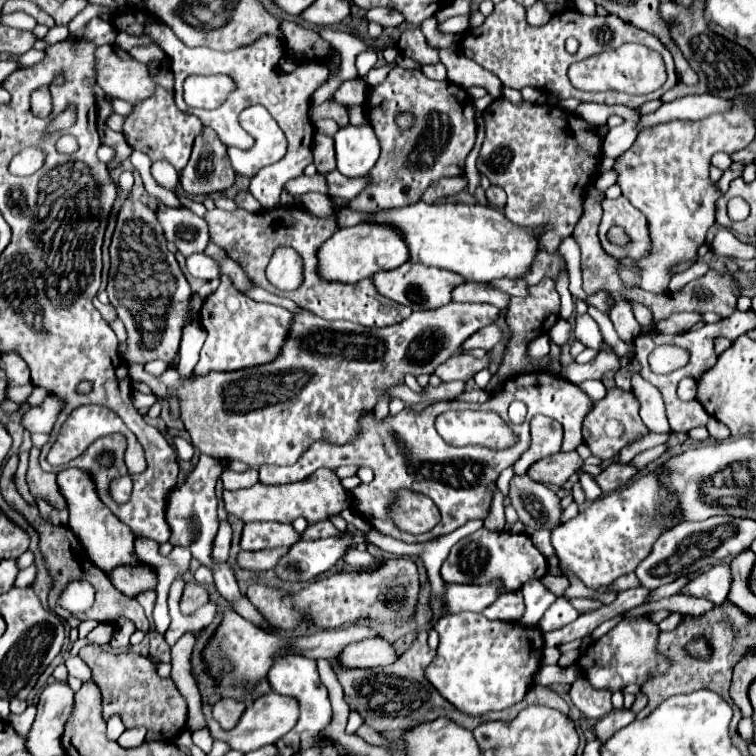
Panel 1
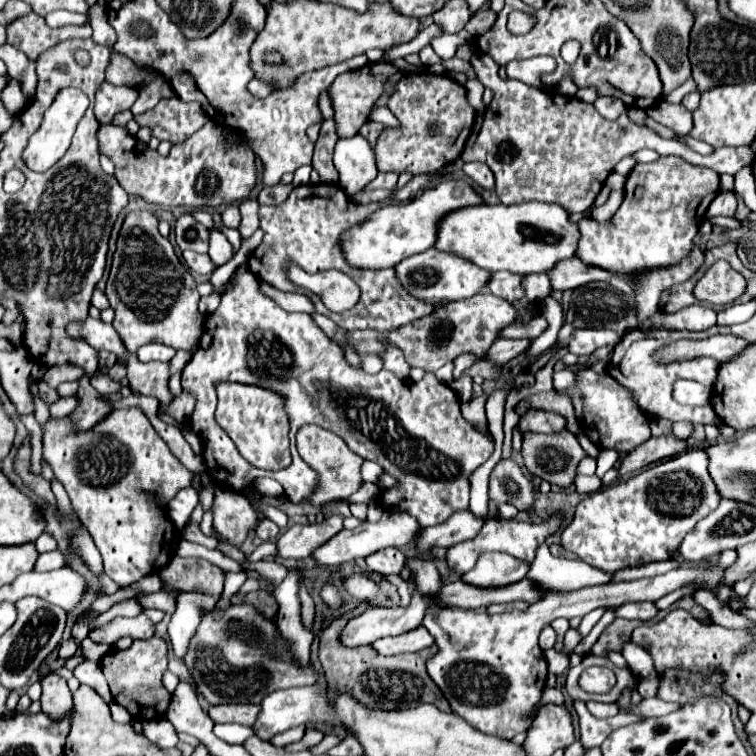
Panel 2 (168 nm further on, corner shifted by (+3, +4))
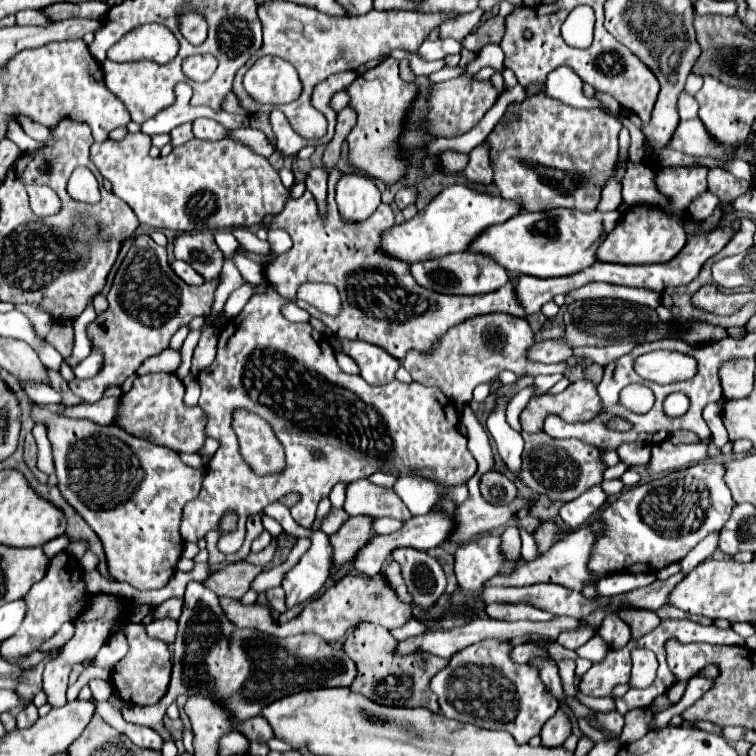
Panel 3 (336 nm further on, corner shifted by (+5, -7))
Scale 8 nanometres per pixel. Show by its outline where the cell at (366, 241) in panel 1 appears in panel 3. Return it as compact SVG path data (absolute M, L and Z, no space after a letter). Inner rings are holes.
M463 184L447 186L421 212L417 212L415 218L385 230L381 234L381 252L385 252L385 256L389 258L397 258L407 264L441 258L453 252L463 252L477 232L483 232L493 224L505 222L515 214L519 214L519 208L509 200L479 194Z

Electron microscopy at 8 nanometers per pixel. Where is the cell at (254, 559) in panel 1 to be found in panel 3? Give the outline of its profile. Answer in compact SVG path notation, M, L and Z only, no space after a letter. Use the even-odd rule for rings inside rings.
M365 516L349 518L335 534L329 536L329 544L333 548L333 554L331 554L333 566L339 568L351 562L357 548L361 548L361 544L365 544L365 540L369 538L373 538L371 518L365 518Z

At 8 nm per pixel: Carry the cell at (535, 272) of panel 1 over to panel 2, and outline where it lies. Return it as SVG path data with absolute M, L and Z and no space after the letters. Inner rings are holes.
M577 257L559 261L547 275L549 275L555 291L577 289L585 283L607 281L607 277L611 277L611 273L607 273L605 269L595 269L595 265L587 265L587 263L579 261Z

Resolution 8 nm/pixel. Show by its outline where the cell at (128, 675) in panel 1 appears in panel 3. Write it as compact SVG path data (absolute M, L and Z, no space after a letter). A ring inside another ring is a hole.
M135 624L129 630L139 630L139 636L129 636L129 654L113 668L111 680L115 684L117 696L123 702L137 706L151 706L157 704L167 694L171 676L171 652L165 642L149 638L143 626Z

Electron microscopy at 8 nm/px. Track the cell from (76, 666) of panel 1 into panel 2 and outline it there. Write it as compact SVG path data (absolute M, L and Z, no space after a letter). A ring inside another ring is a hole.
M93 661L81 663L81 665L75 669L75 677L77 677L81 683L93 687L107 703L113 701L113 697L111 697L111 693L109 693L109 687L107 687L107 679L103 677L103 671L101 671L101 667L99 667L97 663L93 663Z

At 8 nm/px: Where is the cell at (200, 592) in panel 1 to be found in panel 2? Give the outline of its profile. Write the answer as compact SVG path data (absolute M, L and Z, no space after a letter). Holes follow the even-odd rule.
M175 555L171 563L159 573L162 587L219 595L225 583L225 571L203 559L183 559Z

